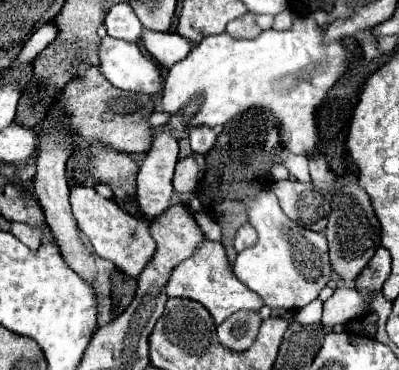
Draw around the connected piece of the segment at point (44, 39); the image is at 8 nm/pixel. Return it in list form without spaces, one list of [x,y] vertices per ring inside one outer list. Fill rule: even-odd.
[[[48,22],[48,24],[44,24],[42,28],[38,28],[38,30],[32,34],[30,42],[26,42],[26,46],[22,48],[22,54],[18,56],[18,62],[36,58],[36,56],[56,38],[56,34],[58,34],[58,26],[56,26],[54,22]]]

